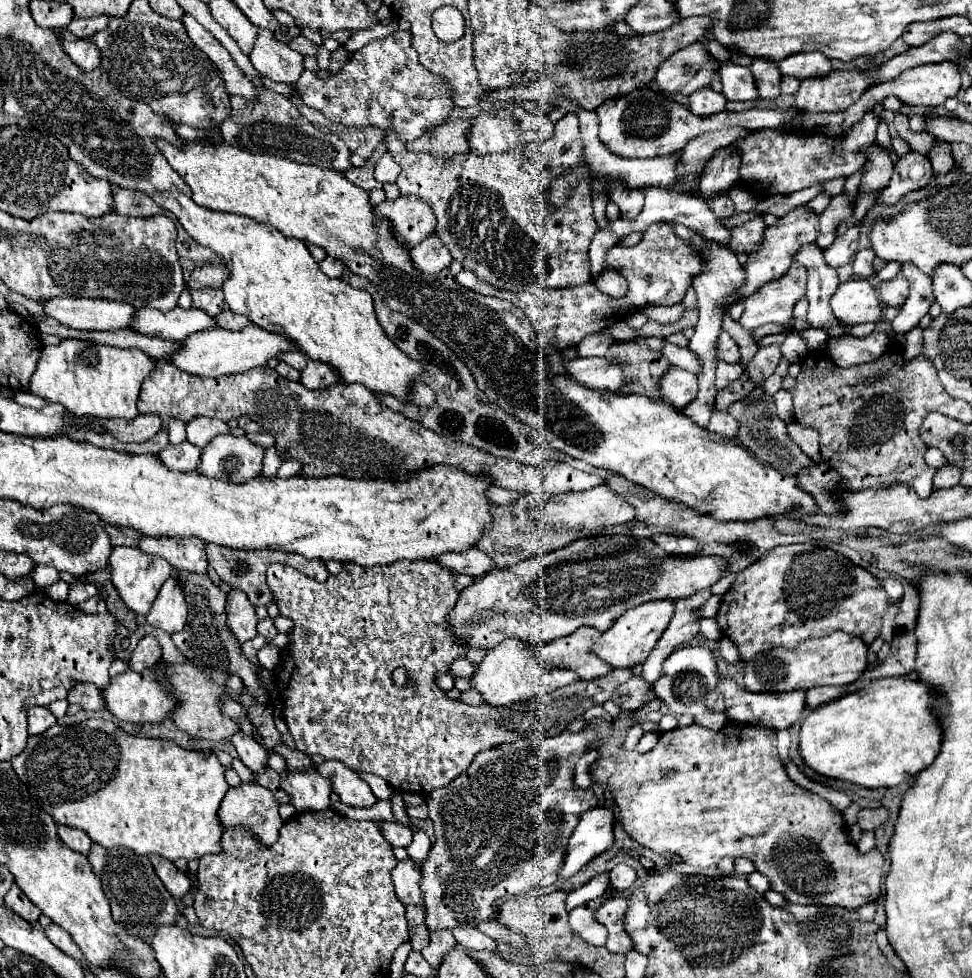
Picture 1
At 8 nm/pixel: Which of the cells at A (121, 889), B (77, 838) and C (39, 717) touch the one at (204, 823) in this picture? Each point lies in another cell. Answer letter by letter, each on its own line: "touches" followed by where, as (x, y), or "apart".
A: touches (122, 846)
B: touches (78, 828)
C: touches (44, 731)

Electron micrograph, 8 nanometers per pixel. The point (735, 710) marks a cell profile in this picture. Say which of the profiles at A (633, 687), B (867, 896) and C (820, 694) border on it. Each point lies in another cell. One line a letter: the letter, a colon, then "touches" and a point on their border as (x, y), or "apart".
A: apart
B: touches (753, 724)
C: touches (804, 701)

